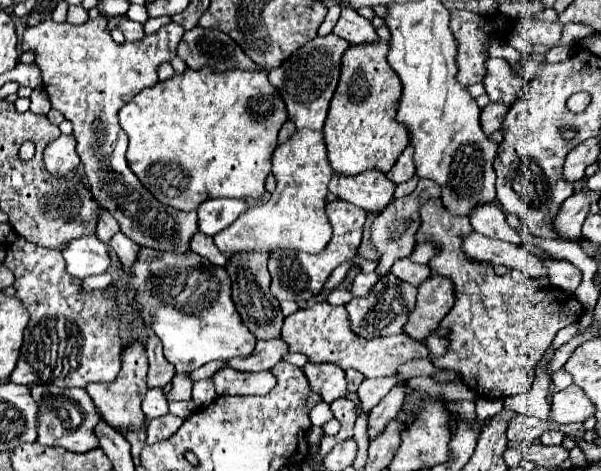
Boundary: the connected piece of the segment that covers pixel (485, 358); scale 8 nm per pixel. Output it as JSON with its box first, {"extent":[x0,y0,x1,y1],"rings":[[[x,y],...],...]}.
{"extent":[416,198,584,400],"rings":[[[438,198],[432,202],[426,202],[422,206],[420,214],[422,214],[422,226],[420,226],[416,238],[420,242],[422,238],[426,238],[426,234],[432,234],[432,240],[440,246],[440,254],[436,258],[432,258],[430,266],[432,266],[432,270],[436,270],[436,274],[452,280],[454,296],[456,296],[454,308],[440,322],[440,326],[450,330],[450,346],[444,356],[434,360],[434,364],[438,368],[458,370],[462,376],[462,382],[466,386],[470,386],[472,390],[476,390],[482,398],[504,400],[508,396],[530,392],[532,382],[534,382],[534,368],[536,368],[538,360],[544,356],[544,352],[552,344],[558,330],[580,322],[580,316],[584,312],[582,302],[572,292],[564,292],[564,290],[558,290],[552,286],[540,288],[536,284],[536,280],[524,278],[524,274],[520,274],[518,270],[510,269],[512,274],[496,276],[492,262],[482,262],[482,260],[470,258],[462,248],[464,238],[474,232],[470,226],[470,220],[464,216],[450,216],[448,210],[444,210],[444,206],[440,206]]]}

